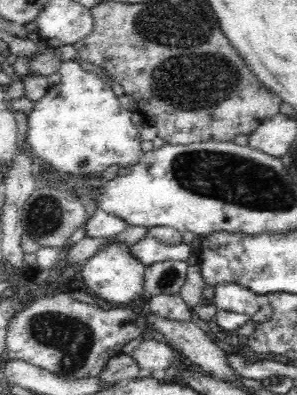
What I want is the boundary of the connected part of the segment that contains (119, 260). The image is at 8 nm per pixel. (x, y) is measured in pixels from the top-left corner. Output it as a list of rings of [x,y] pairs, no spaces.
[[[107,243],[99,248],[83,265],[83,280],[97,296],[116,304],[128,304],[144,293],[146,267],[134,258],[130,246],[123,243]]]

